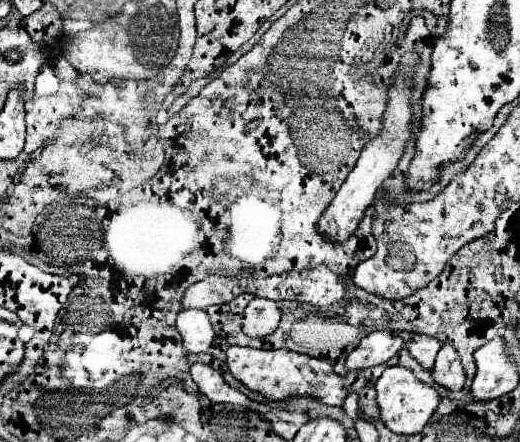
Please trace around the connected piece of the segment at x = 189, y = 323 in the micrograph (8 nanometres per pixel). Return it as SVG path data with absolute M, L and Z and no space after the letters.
M181 310L177 316L177 330L181 332L181 340L187 352L209 352L215 340L215 332L205 310Z

